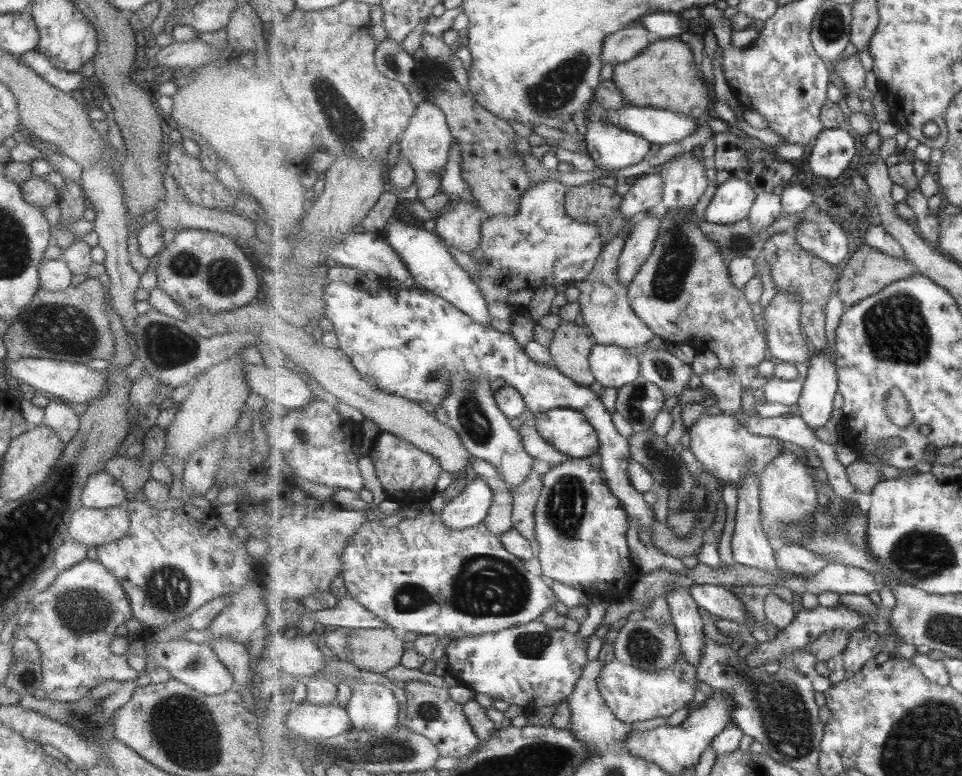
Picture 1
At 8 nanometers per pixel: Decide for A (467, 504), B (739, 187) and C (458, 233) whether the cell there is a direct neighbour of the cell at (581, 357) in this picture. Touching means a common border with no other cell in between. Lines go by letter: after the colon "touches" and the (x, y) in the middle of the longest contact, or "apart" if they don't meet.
A: apart
B: apart
C: apart

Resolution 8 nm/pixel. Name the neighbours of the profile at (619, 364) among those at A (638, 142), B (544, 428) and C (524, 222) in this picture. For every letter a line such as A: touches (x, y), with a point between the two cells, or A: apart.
A: apart
B: apart
C: apart

